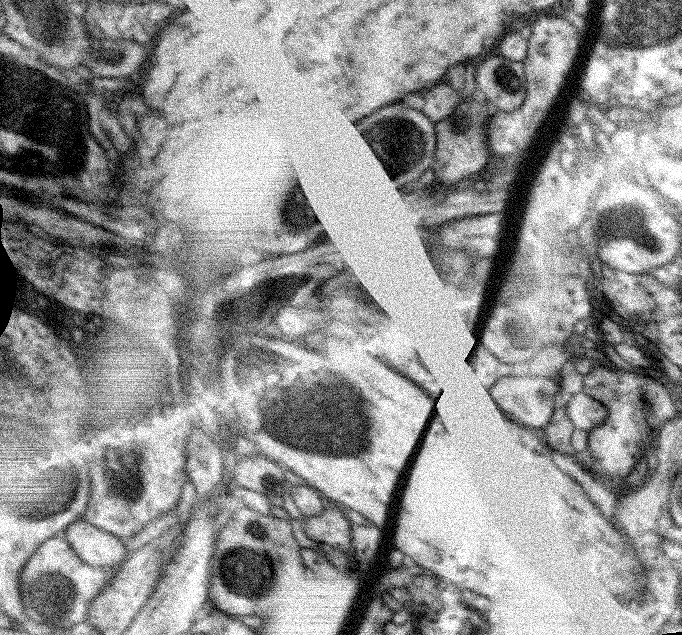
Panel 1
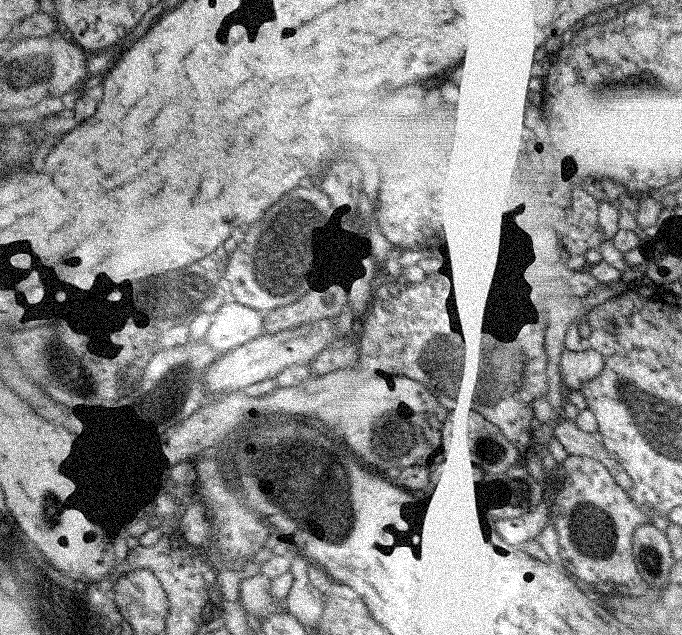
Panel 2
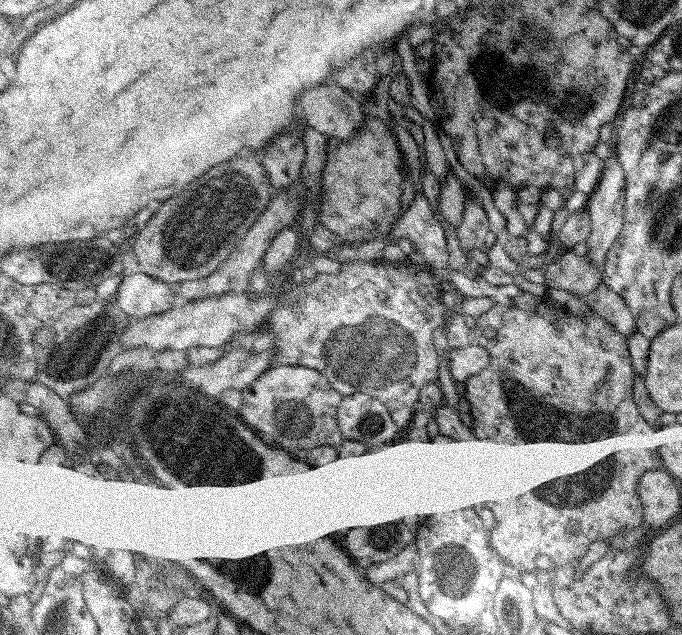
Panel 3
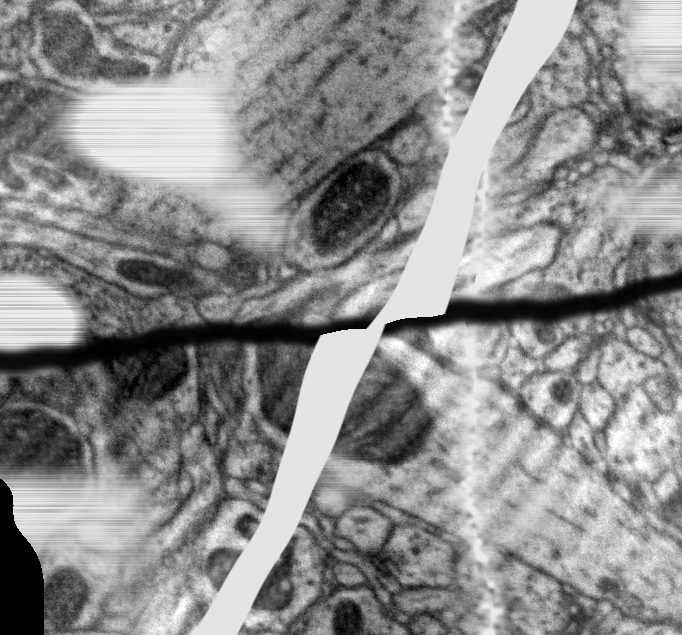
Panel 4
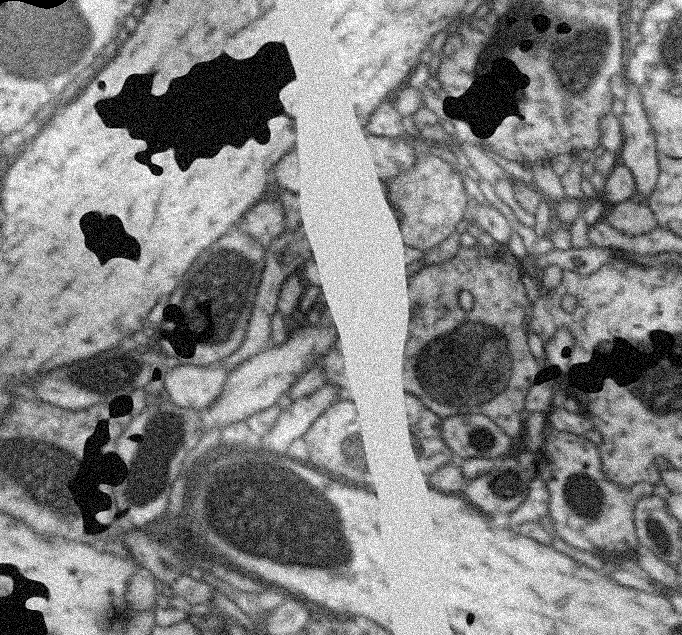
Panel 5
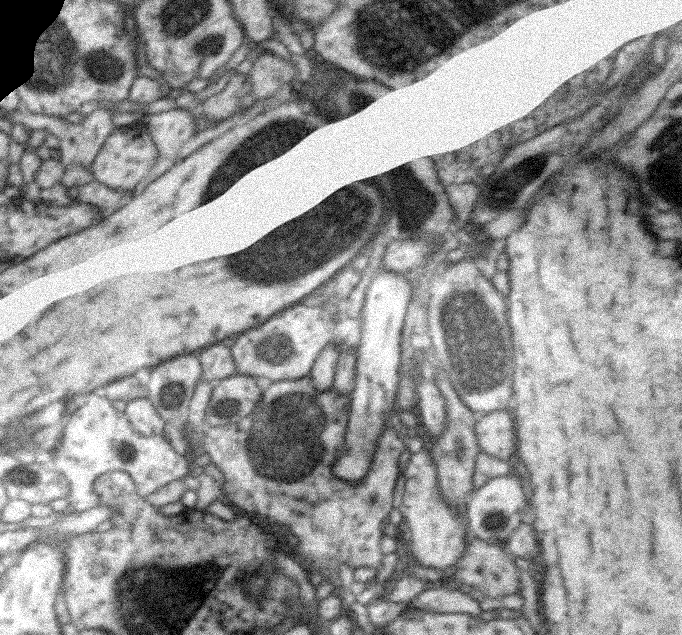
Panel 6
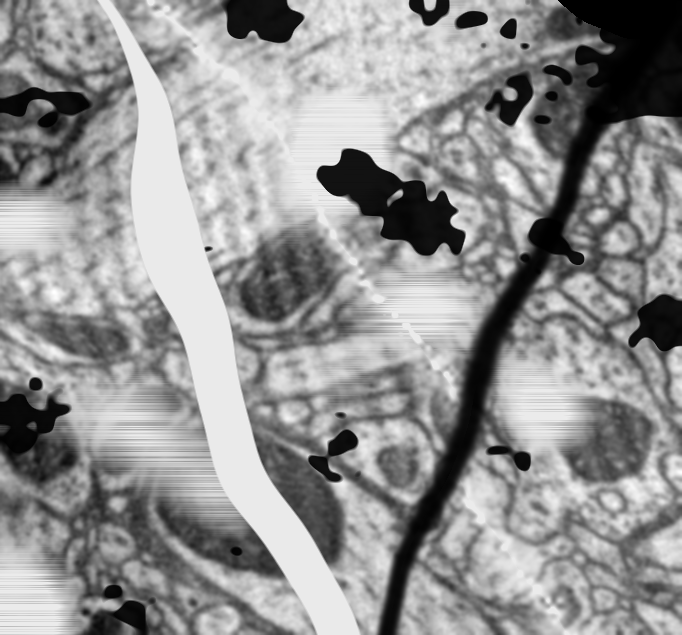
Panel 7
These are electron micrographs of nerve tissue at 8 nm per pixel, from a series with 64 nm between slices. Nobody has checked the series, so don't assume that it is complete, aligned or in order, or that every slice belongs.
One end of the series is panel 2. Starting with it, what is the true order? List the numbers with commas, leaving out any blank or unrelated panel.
2, 3, 5, 7, 6, 4, 1

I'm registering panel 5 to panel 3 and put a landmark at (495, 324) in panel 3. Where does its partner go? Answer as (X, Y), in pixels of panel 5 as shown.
(571, 293)

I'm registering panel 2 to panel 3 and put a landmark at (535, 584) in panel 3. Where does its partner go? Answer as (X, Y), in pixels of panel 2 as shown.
(673, 535)

